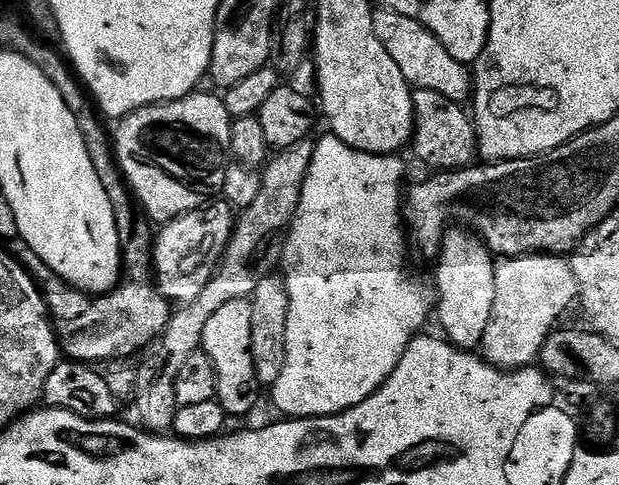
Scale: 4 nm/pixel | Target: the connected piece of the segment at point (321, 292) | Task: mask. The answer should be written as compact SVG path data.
M325 135L326 137L317 138L314 146L314 154L312 155L312 163L308 167L308 175L304 179L304 191L300 191L300 207L296 207L296 215L292 219L292 227L290 234L286 236L286 250L282 252L281 268L284 270L286 286L288 287L288 299L290 300L290 310L288 311L288 359L284 363L284 371L280 371L280 379L272 387L274 393L274 405L279 409L281 416L286 419L295 417L330 417L334 413L342 413L345 409L356 407L360 403L364 403L364 399L368 399L375 393L378 388L392 375L392 371L396 371L396 363L398 357L404 355L404 351L408 347L408 343L412 338L419 336L423 332L422 329L426 325L426 320L432 317L432 293L425 289L412 274L406 270L406 249L408 250L408 237L404 232L404 185L402 189L402 157L398 155L383 155L380 153L358 153L352 147L348 147L342 140L333 135Z

